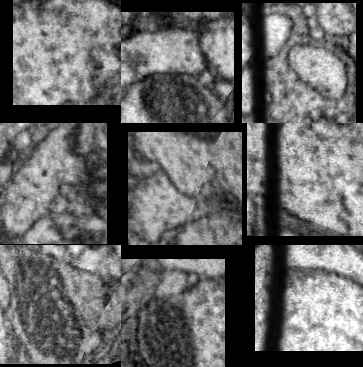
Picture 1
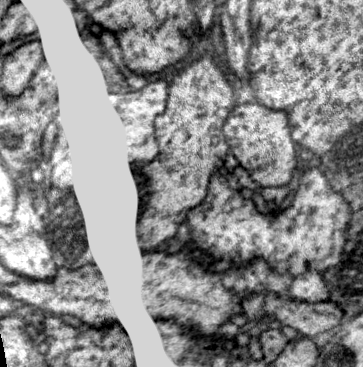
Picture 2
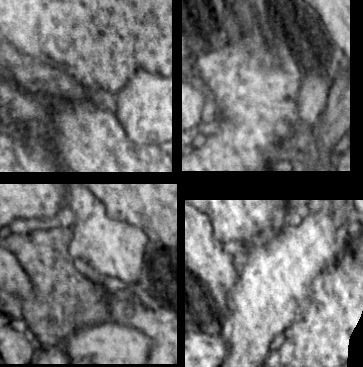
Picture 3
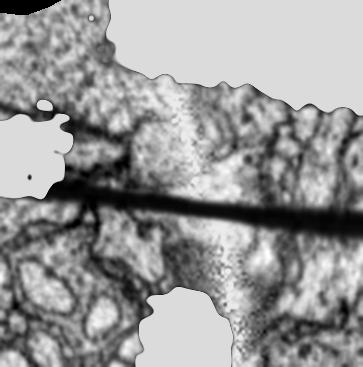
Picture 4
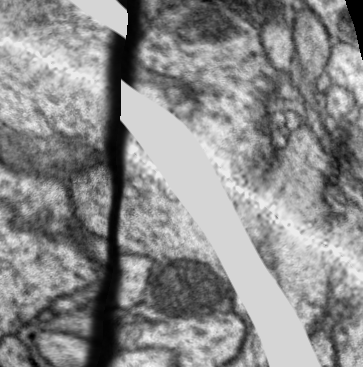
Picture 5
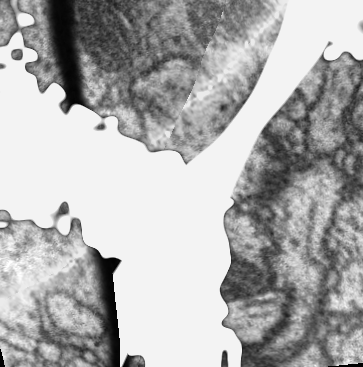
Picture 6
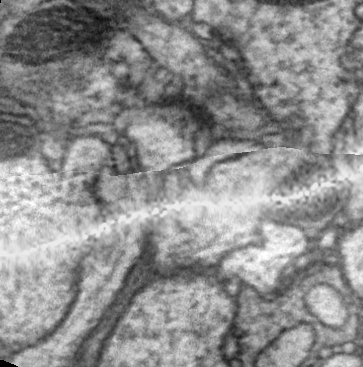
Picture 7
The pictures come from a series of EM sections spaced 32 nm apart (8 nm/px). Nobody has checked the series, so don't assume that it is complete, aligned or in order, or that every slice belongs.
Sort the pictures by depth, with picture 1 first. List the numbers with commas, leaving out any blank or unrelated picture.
1, 7, 4, 6, 2, 3, 5

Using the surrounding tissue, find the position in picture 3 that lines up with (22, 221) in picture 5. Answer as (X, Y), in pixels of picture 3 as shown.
(1, 125)

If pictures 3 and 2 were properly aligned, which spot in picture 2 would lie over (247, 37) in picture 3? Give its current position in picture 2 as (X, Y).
(351, 207)

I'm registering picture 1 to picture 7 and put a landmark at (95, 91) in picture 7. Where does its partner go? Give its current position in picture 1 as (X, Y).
(102, 267)

